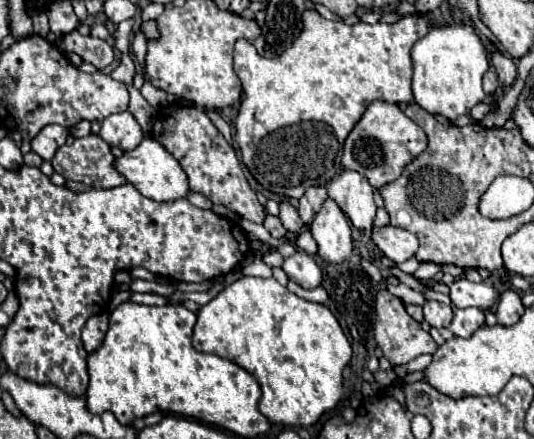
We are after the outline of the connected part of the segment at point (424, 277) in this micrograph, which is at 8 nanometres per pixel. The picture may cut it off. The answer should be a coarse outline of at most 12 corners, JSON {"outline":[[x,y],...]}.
{"outline":[[422,263],[414,277],[418,281],[432,279],[438,271],[434,263]]}

